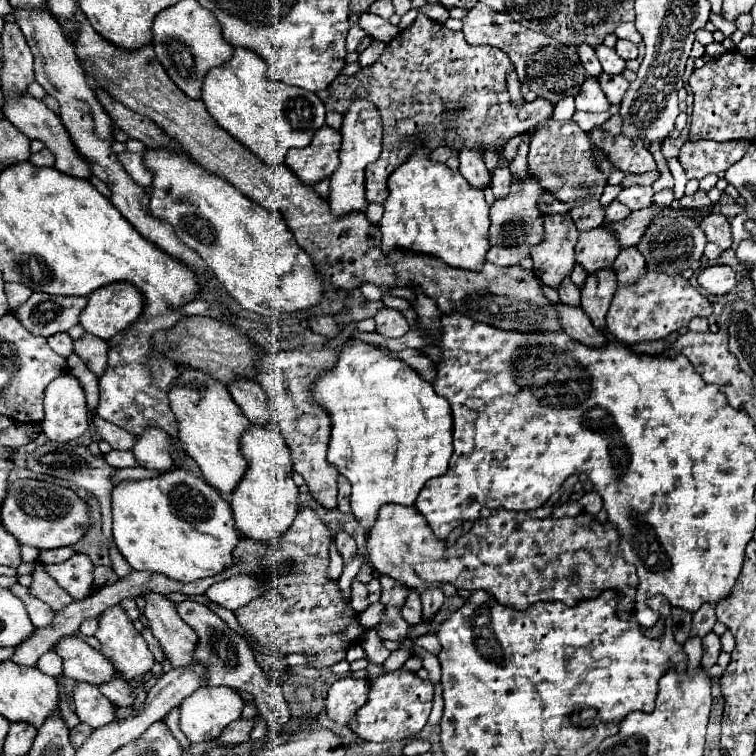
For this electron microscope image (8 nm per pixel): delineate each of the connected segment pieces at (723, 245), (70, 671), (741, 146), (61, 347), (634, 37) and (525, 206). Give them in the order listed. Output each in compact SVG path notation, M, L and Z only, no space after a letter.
M712 213L712 215L704 217L704 219L700 219L698 225L704 231L708 241L716 243L720 249L728 249L730 247L732 235L730 235L730 221L728 221L728 217Z
M76 635L60 637L60 641L56 643L56 653L64 661L64 675L74 681L100 685L114 675L110 661Z
M688 141L678 159L688 179L702 179L708 173L722 173L740 161L750 141Z
M56 333L54 337L48 337L48 343L62 357L68 357L72 353L72 339L68 333Z
M622 23L622 25L618 25L618 29L614 33L616 33L618 39L628 39L632 43L640 43L642 41L642 35L634 27L634 23Z
M528 173L524 179L512 177L510 193L502 199L496 199L490 205L492 223L490 223L490 249L486 253L488 263L502 267L520 265L524 257L530 257L530 249L542 243L542 237L546 237L546 233L544 233L544 215L538 209L538 199L542 199L544 195L548 195L548 191L540 187L540 181L534 179L534 175Z

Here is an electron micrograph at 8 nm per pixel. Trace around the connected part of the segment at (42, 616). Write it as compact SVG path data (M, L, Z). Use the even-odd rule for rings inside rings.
M16 583L10 591L12 591L18 599L22 599L22 603L26 605L26 611L28 611L34 627L46 627L46 625L52 623L54 611L50 609L50 605L46 605L46 603L40 601L38 597L34 597L28 587L22 587L20 583Z

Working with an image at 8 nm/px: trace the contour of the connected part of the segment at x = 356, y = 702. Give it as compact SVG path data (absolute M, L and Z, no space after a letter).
M352 677L338 679L326 697L326 715L332 721L340 721L348 725L348 721L354 717L354 713L366 703L370 691L368 681L356 681Z

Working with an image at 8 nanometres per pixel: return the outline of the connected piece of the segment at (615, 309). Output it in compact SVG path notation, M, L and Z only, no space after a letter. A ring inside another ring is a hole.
M646 271L638 281L630 285L620 285L612 297L606 327L608 331L626 345L640 343L640 341L656 341L664 339L666 335L688 327L694 317L708 319L712 315L712 303L700 295L688 279L682 275L670 277L658 271Z

